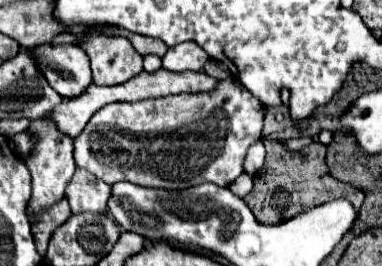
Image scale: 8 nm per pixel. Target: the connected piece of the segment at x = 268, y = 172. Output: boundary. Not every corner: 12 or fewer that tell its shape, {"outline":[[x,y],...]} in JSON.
{"outline":[[263,140],[267,158],[243,198],[265,224],[331,198],[363,204],[331,178],[325,146],[291,152]]}

